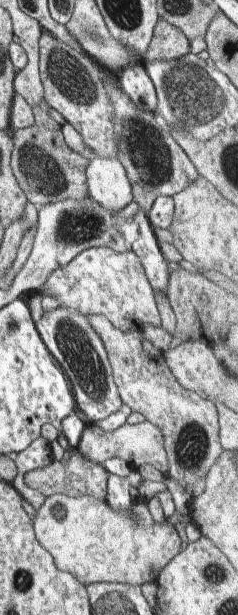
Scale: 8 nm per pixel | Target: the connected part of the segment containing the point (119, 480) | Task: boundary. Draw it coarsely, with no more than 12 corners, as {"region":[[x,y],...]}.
{"region":[[109,473],[106,502],[115,511],[132,511],[142,477]]}

